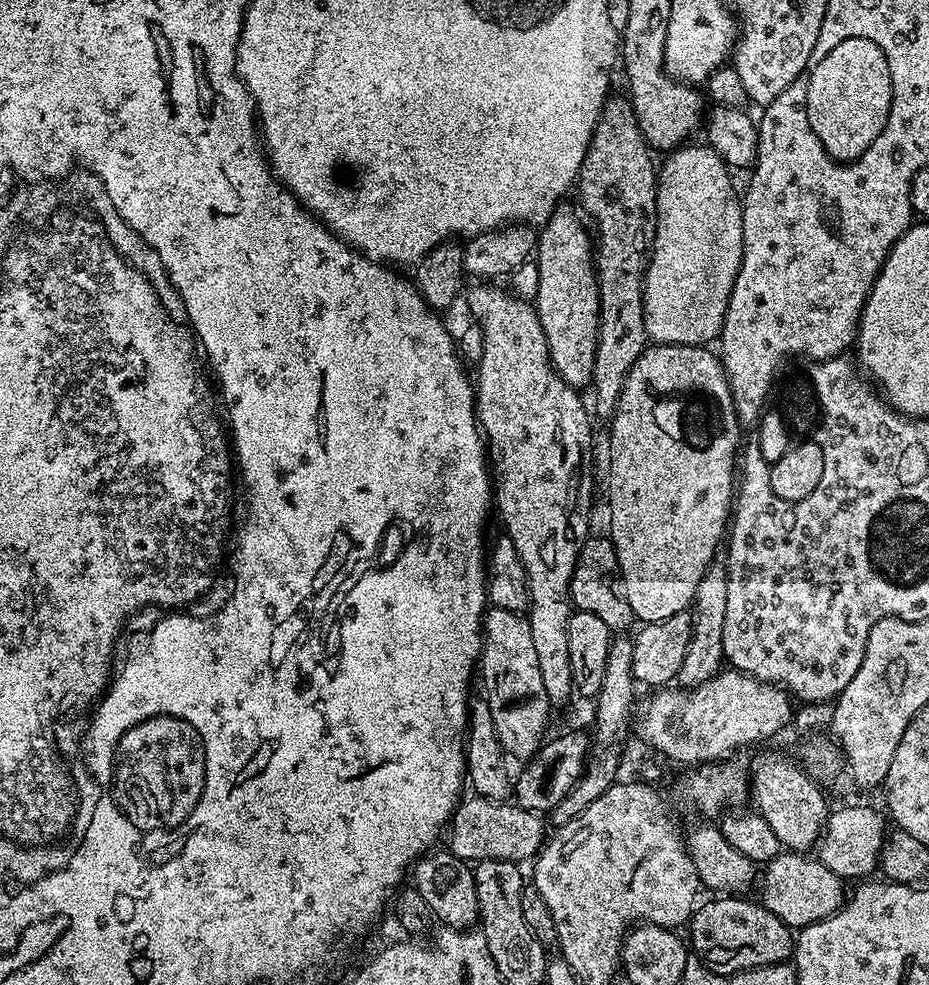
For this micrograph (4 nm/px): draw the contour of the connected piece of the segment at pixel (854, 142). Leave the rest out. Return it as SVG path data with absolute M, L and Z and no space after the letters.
M846 38L826 58L815 61L806 76L806 118L824 151L836 162L859 160L882 134L892 105L890 62L878 42Z

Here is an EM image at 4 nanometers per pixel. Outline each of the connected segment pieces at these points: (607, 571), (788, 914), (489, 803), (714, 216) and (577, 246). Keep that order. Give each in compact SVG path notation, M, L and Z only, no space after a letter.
M593 535L584 541L576 569L572 575L573 609L595 614L602 618L613 634L624 634L631 624L637 623L634 610L630 610L630 598L626 598L626 586L618 566L618 554L611 539Z
M784 850L779 856L769 860L763 869L762 879L758 884L758 893L760 892L758 900L766 910L770 910L770 914L778 914L778 918L782 918L786 927L799 930L814 922L822 922L826 918L830 918L839 908L844 907L846 903L846 888L844 892L844 887L846 887L844 877L834 874L834 870L826 870L826 866L819 858Z
M470 796L453 812L448 827L448 848L452 855L465 862L500 860L524 864L528 859L535 859L546 842L543 820L539 813L527 811L517 804L496 804L492 800Z
M681 146L671 153L672 156L658 168L658 183L656 185L656 230L654 239L650 244L650 255L646 260L644 269L644 334L653 345L657 344L698 344L707 345L715 341L720 335L720 328L724 325L724 315L728 309L728 299L732 293L732 287L736 281L736 275L742 262L742 207L738 199L738 192L732 189L732 176L727 164L713 148L701 146L701 148L688 148Z
M564 207L555 208L552 217L538 232L534 249L534 259L538 266L538 294L534 307L538 314L538 322L542 322L542 334L546 334L546 346L554 370L568 383L569 388L584 390L584 387L592 384L596 347L600 337L600 287L596 277L593 233L589 229L588 232L584 229L585 221L578 215L575 207L574 209Z

